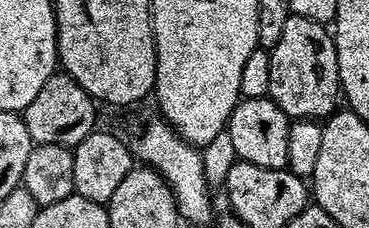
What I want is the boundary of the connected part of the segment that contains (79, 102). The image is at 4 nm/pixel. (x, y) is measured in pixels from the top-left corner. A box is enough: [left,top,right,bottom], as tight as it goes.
[20,70,98,149]

